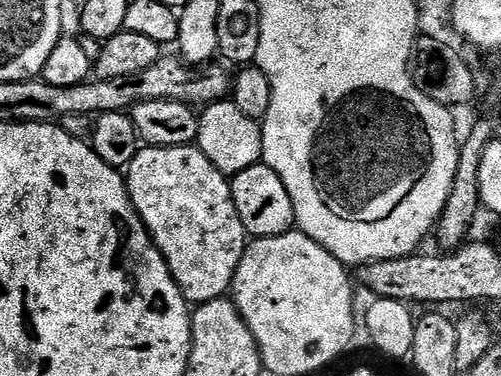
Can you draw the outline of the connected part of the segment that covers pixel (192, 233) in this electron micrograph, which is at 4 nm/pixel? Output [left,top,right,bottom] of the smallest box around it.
[125,145,249,305]

